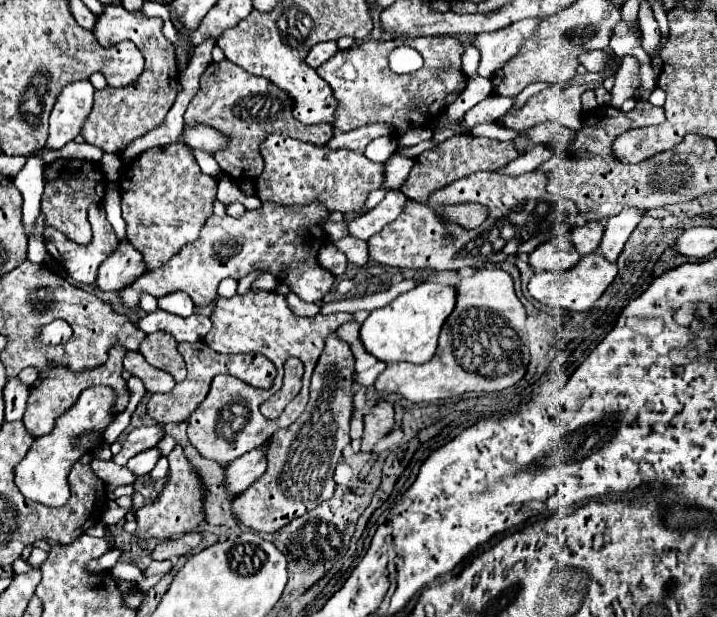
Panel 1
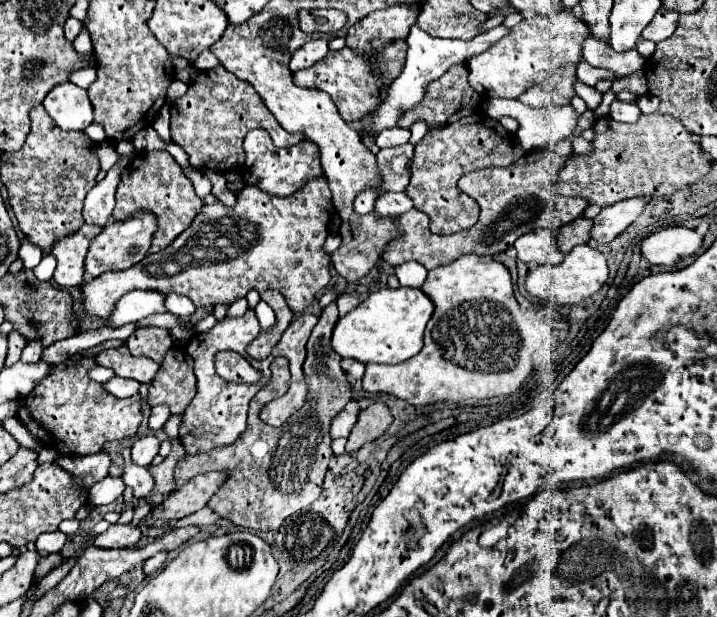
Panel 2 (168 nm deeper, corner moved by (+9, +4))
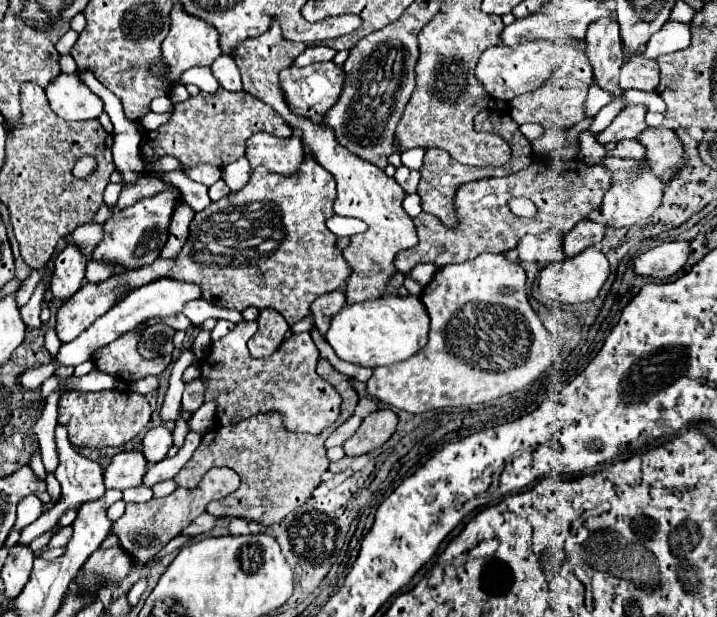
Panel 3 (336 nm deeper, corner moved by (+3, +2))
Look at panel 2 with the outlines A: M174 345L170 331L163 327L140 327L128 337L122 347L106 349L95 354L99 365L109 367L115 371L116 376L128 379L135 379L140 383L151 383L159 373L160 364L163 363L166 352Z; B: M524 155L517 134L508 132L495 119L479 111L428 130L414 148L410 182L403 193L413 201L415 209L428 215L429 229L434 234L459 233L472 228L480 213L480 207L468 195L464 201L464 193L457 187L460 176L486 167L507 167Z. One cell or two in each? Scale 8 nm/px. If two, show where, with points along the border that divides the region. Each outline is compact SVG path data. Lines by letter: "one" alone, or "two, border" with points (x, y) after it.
A: two, border (125, 343), (125, 346), (136, 356), (151, 358), (159, 364)
B: one

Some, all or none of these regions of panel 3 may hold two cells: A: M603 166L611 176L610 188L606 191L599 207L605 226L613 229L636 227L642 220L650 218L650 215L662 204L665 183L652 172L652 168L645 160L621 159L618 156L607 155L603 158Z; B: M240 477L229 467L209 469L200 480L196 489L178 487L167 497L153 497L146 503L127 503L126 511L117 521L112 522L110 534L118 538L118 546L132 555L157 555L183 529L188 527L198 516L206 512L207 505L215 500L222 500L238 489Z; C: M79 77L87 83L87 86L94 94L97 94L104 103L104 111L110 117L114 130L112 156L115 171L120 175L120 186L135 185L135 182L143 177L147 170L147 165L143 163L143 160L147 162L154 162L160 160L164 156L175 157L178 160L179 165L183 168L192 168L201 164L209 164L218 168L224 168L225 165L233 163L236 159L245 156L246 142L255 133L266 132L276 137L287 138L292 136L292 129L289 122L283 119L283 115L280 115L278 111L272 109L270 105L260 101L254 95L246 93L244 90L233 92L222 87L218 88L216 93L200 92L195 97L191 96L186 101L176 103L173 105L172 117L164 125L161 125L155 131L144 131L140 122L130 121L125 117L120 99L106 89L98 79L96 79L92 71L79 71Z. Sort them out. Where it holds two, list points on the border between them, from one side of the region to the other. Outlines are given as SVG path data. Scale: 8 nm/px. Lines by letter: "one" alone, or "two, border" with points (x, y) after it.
A: one
B: one
C: two, border (144, 131), (141, 134), (138, 146), (144, 159)

